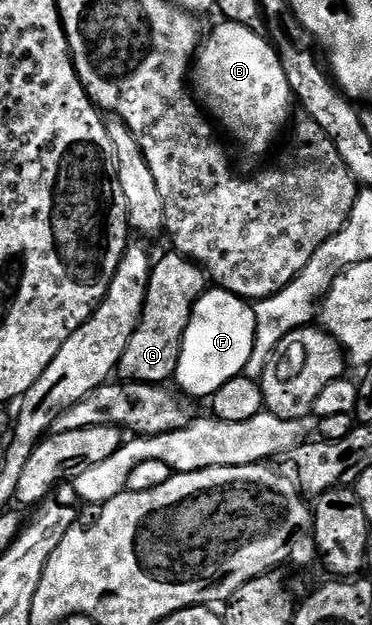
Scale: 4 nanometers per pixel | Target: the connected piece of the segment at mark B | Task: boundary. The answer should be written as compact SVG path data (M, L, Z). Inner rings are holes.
M221 22L221 25L210 36L208 33L195 60L195 84L196 87L197 84L201 87L199 96L208 115L222 129L225 127L237 139L238 146L249 156L263 155L276 142L277 135L284 128L286 131L287 125L290 123L289 100L291 104L291 93L287 74L283 74L283 66L277 57L277 50L262 33L253 32L247 26Z

